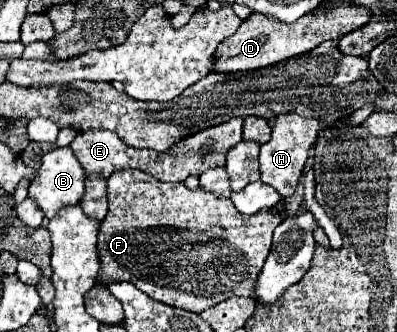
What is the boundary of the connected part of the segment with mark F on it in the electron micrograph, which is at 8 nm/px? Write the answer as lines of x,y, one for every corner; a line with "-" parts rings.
134,169
112,173
108,177
108,215
98,233
100,271
96,285
108,287
110,283
128,281
160,303
194,313
202,313
234,295
252,297
254,281
272,245
272,231
280,221
282,217
272,211
242,215
230,199
214,197
202,189
190,191
184,183
164,183

